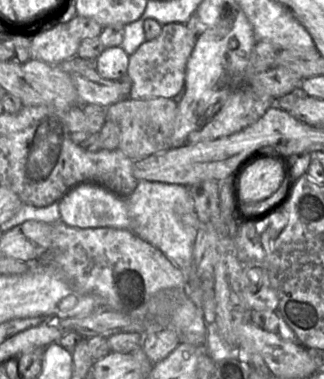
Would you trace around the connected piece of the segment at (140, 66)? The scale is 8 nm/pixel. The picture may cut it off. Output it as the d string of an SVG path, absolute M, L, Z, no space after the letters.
M169 23L163 25L161 33L152 40L146 40L129 57L127 74L132 80L128 98L174 98L185 85L187 62L194 50L197 37L183 23Z

